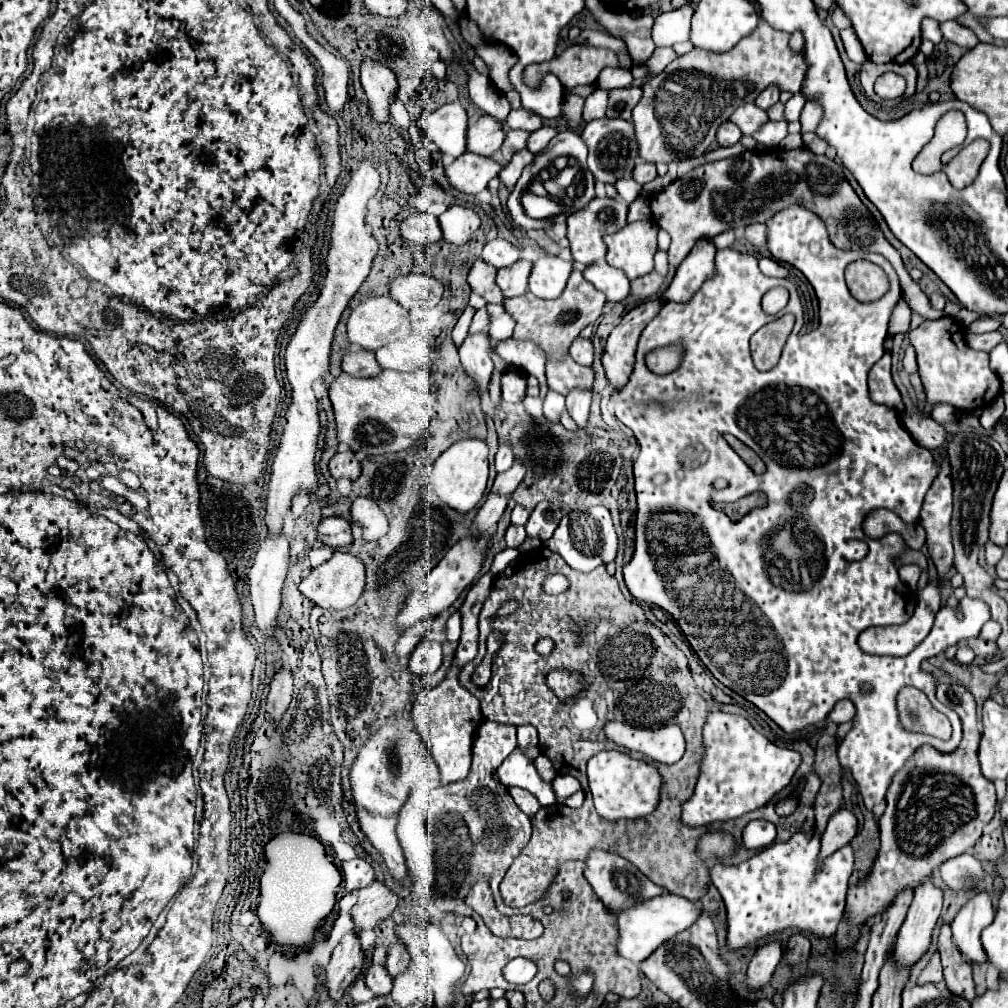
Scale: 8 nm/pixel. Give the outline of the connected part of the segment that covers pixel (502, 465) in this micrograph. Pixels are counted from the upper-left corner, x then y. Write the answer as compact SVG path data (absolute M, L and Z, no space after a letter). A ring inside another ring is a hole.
M500 444L498 454L496 454L496 472L506 472L510 466L514 464L514 456L512 456L512 446L508 444Z

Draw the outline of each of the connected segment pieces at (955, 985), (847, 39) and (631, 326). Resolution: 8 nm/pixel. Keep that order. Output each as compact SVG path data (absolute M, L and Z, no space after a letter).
M942 926L938 946L940 946L940 956L942 956L942 966L944 966L944 980L946 980L948 990L952 994L964 996L968 1002L972 1002L976 998L974 982L972 982L972 966L956 950L956 946L952 942L950 926Z
M846 28L846 30L840 32L840 36L842 36L842 42L844 42L844 48L846 48L848 58L850 58L852 62L862 64L862 62L866 60L866 54L864 54L864 48L862 48L856 32L854 32L852 28Z
M648 300L638 304L622 318L622 322L608 336L602 364L606 368L606 378L616 388L628 382L628 376L632 374L634 366L638 338L642 330L648 326L648 322L658 316L663 305L661 300Z

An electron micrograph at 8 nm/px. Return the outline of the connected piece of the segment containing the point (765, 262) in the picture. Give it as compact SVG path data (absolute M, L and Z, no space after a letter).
M760 258L760 270L766 274L766 276L774 276L774 278L788 278L788 270L778 264L776 260L772 258Z

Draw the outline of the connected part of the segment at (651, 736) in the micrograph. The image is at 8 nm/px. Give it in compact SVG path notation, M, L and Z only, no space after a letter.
M610 720L604 724L604 734L608 742L632 752L640 752L656 762L678 762L686 748L684 734L676 724L646 730L634 728L628 722Z

